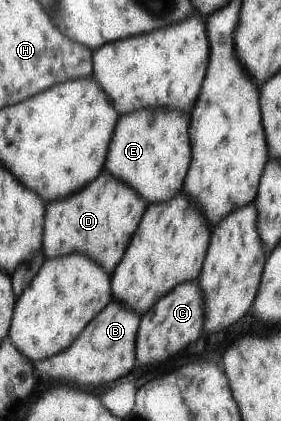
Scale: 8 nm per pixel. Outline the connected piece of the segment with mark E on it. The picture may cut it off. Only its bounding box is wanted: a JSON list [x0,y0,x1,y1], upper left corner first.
[106,108,192,201]

